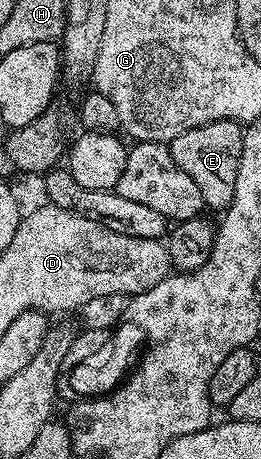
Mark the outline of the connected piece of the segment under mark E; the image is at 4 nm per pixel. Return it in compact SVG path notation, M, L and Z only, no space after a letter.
M234 120L208 122L199 128L188 130L169 141L168 147L176 166L196 182L203 205L207 209L225 210L232 202L236 190L236 174L242 153L243 125Z

